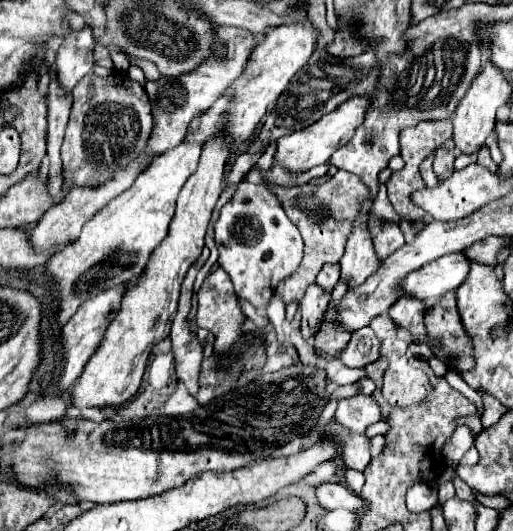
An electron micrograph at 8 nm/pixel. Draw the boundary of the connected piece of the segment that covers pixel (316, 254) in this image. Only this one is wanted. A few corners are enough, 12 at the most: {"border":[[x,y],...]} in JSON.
{"border":[[338,170],[320,186],[272,186],[304,238],[278,284],[300,302],[322,264],[342,258],[368,188]]}

